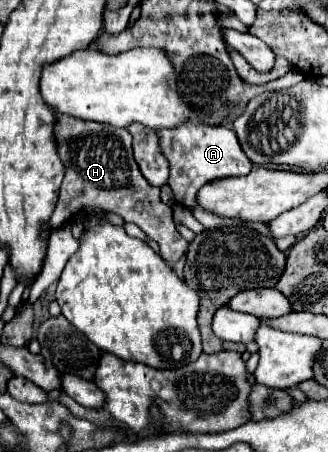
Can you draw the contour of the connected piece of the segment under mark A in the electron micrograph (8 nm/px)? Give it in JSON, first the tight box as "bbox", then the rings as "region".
{"bbox":[156,122,252,208],"region":[[[184,122],[174,130],[156,130],[160,138],[162,154],[170,162],[168,186],[180,206],[192,208],[196,202],[196,190],[204,184],[224,176],[244,176],[252,170],[252,162],[240,148],[236,132],[228,126],[200,126],[200,122]]]}

